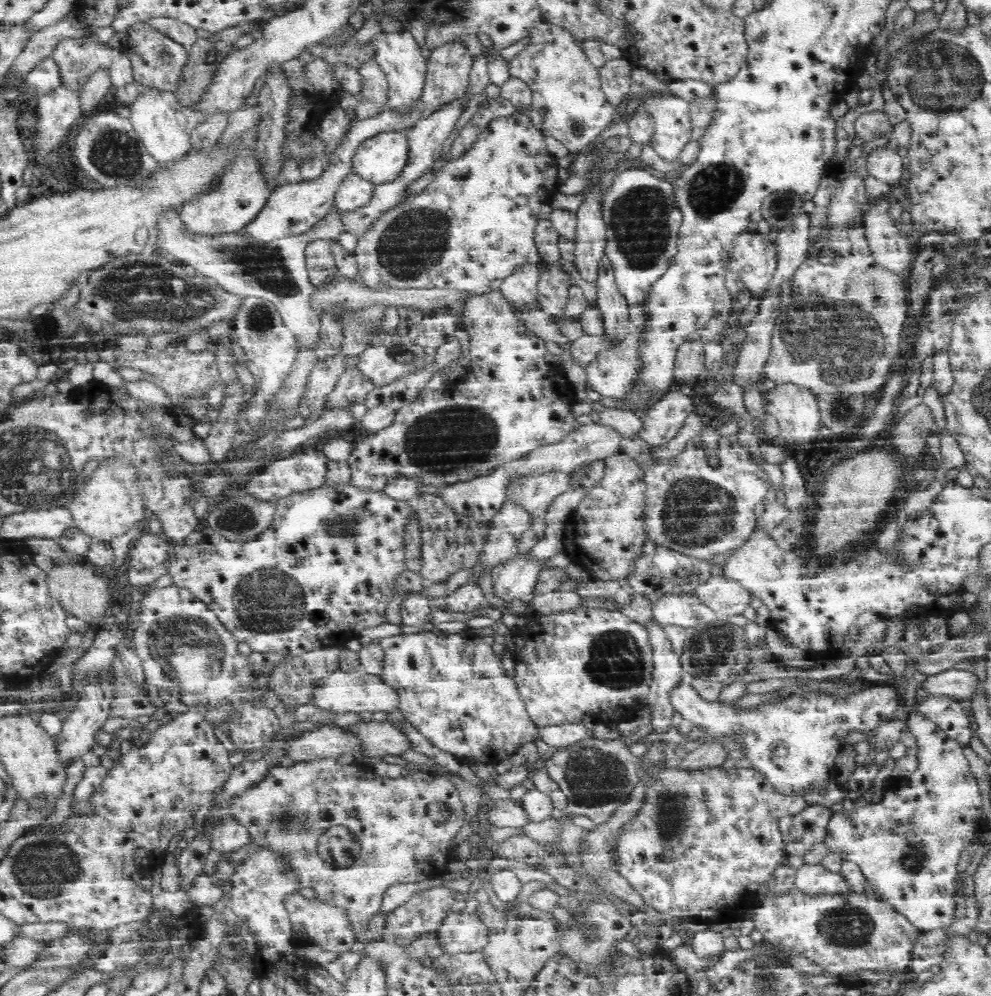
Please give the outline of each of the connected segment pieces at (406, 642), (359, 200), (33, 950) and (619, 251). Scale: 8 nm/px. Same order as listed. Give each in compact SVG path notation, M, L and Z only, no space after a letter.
M407 631L400 636L380 640L385 654L381 680L400 690L401 712L420 734L443 752L462 760L482 760L504 767L506 760L518 750L518 744L539 736L539 727L526 710L514 677L506 675L500 657L482 638L469 633L448 634L447 631Z
M348 173L334 193L334 204L342 213L347 213L367 205L372 198L374 185L370 181Z
M20 935L13 938L10 944L4 946L4 955L6 955L5 964L9 965L9 969L24 970L34 967L40 954L44 952L44 948L48 948L49 943L46 941L38 941L28 936Z
M629 162L623 164L614 176L609 191L602 196L601 215L607 230L605 254L614 267L618 288L629 308L644 308L654 282L672 266L672 258L679 251L678 238L683 214L674 194L673 176L662 176Z

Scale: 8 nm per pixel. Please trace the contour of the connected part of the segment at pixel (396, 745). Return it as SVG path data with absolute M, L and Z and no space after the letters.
M373 720L346 729L362 739L364 754L358 760L364 763L372 758L378 759L384 754L401 756L404 752L412 750L410 738L392 722L382 721L378 723Z

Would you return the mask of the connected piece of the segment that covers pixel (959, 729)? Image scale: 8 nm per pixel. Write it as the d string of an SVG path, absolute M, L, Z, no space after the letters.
M926 694L920 701L918 706L915 706L924 716L937 725L942 727L942 730L950 737L956 739L961 745L966 746L968 742L972 740L972 736L975 734L974 724L972 722L972 716L970 711L962 708L962 700L956 697L949 697L946 695L930 695Z

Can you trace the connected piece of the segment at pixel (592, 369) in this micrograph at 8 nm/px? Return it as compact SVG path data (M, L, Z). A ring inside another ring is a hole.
M636 337L624 338L618 348L602 349L586 368L587 386L604 397L622 399L632 374L638 370Z

